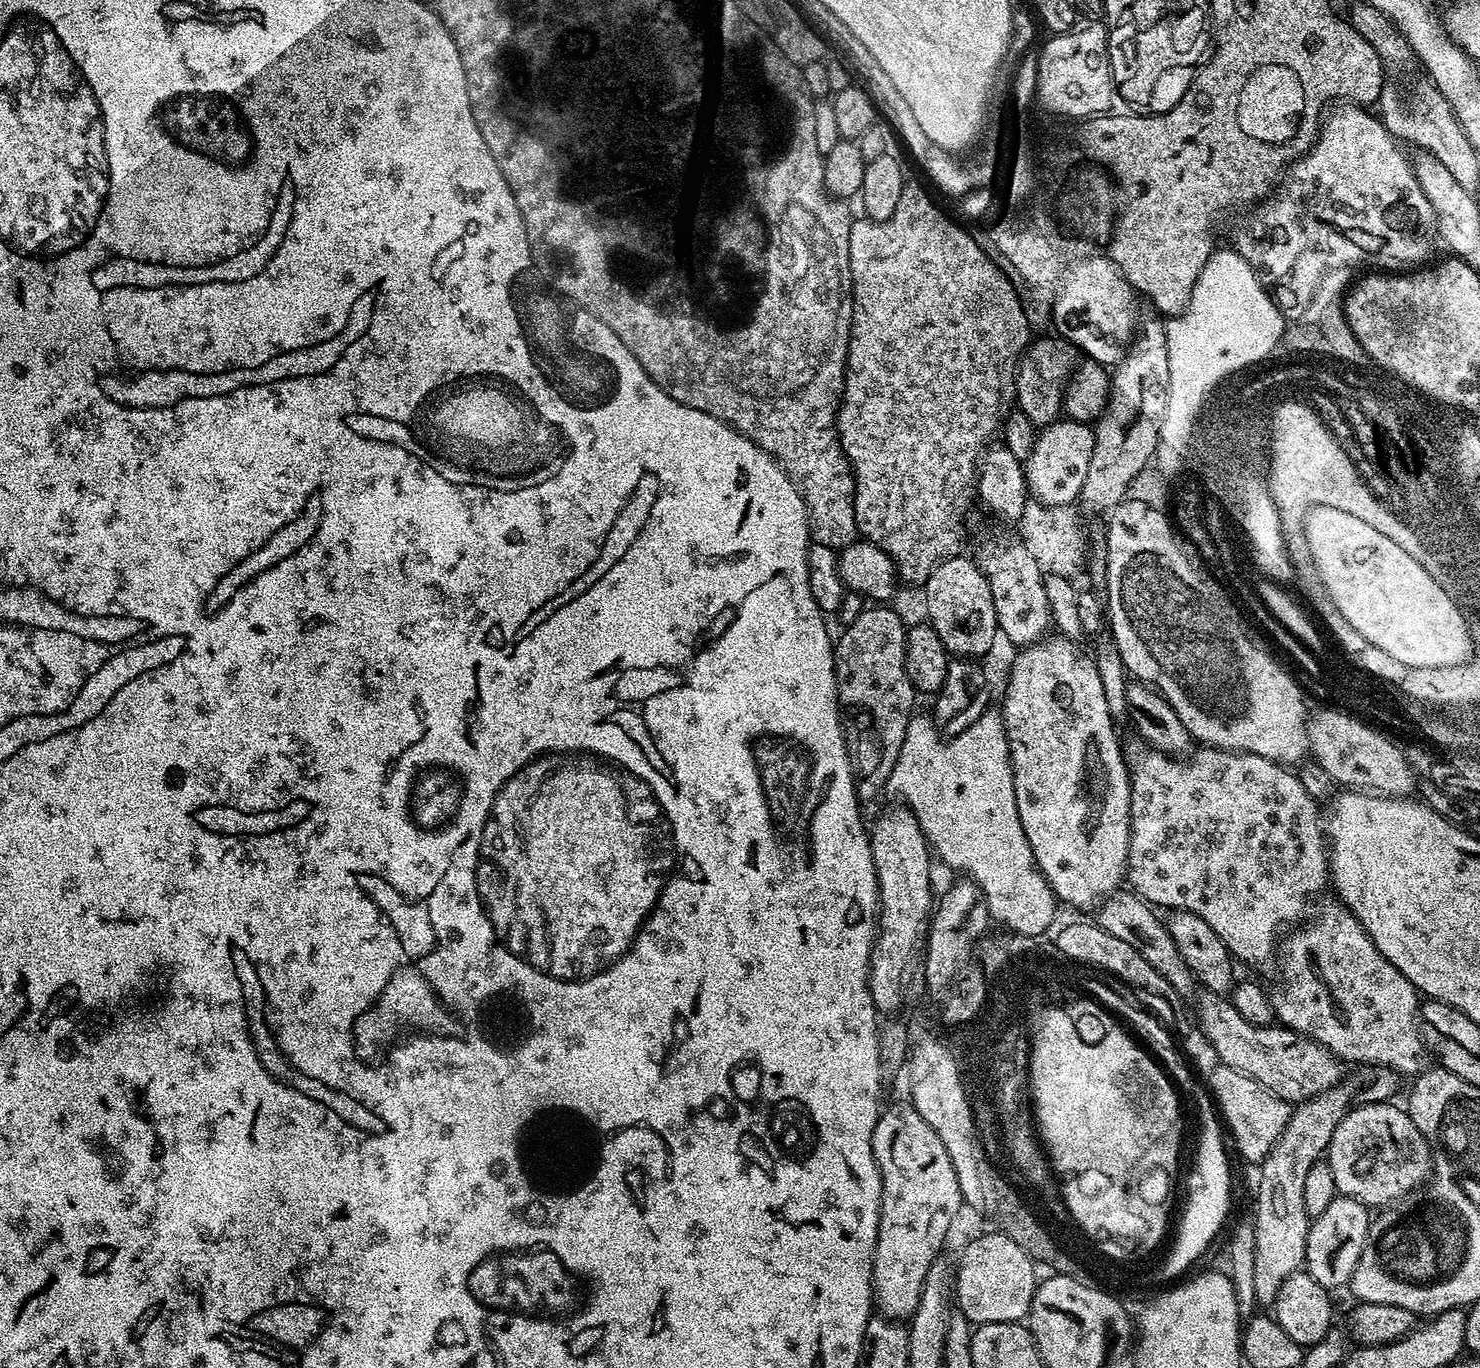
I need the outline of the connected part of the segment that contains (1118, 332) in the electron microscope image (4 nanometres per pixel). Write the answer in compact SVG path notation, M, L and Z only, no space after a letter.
M1097 254L1079 260L1069 268L1056 293L1052 324L1057 328L1055 331L1070 341L1087 359L1105 366L1115 366L1132 347L1138 331L1136 300L1138 293L1130 286L1130 282L1126 282L1120 267L1107 255Z

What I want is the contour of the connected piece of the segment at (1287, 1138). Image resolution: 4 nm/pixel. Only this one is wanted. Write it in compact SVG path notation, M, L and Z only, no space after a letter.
M1364 1066L1353 1072L1356 1073L1341 1080L1329 1092L1295 1105L1292 1117L1286 1122L1271 1154L1259 1165L1260 1185L1256 1188L1254 1214L1254 1294L1257 1305L1275 1305L1282 1282L1305 1267L1310 1225L1310 1217L1306 1214L1306 1174L1310 1166L1318 1163L1327 1153L1338 1122L1342 1122L1344 1115L1357 1106L1391 1101L1391 1096L1400 1088L1401 1081L1390 1068Z

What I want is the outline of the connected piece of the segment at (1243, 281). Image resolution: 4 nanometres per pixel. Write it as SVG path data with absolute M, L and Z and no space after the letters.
M1213 251L1212 259L1208 260L1206 266L1202 270L1202 274L1198 278L1198 282L1194 286L1194 294L1192 295L1192 305L1184 311L1181 316L1173 316L1166 324L1166 346L1168 347L1168 357L1170 358L1170 375L1172 376L1172 408L1168 408L1168 420L1162 420L1160 427L1160 441L1156 443L1156 454L1154 464L1157 469L1168 468L1168 472L1172 472L1172 468L1176 468L1176 464L1180 464L1180 452L1184 452L1184 444L1188 444L1188 428L1192 428L1192 416L1196 416L1196 408L1200 407L1200 400L1204 400L1204 392L1208 392L1212 384L1216 384L1225 373L1231 372L1232 369L1238 368L1242 364L1248 364L1248 361L1261 360L1267 361L1267 356L1272 351L1281 347L1283 338L1283 330L1286 327L1284 316L1280 313L1280 307L1276 301L1272 299L1269 289L1266 287L1265 281L1259 272L1250 266L1250 262L1246 262L1241 258L1239 252L1235 252L1233 256L1220 256L1217 251Z

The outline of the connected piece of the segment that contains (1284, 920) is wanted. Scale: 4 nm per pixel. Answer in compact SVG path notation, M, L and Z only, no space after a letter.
M1147 746L1139 747L1133 752L1129 751L1126 756L1128 780L1132 783L1132 833L1126 877L1131 891L1157 909L1198 914L1198 918L1203 918L1214 930L1214 934L1218 934L1218 938L1226 942L1226 950L1239 963L1240 960L1244 964L1268 964L1271 960L1273 963L1278 952L1278 941L1309 915L1308 899L1318 895L1324 887L1327 889L1330 884L1330 849L1326 843L1321 809L1320 812L1316 809L1319 808L1318 801L1306 792L1295 771L1249 752L1224 752L1221 748L1200 746L1185 762L1180 758L1163 756L1161 752L1155 752Z

